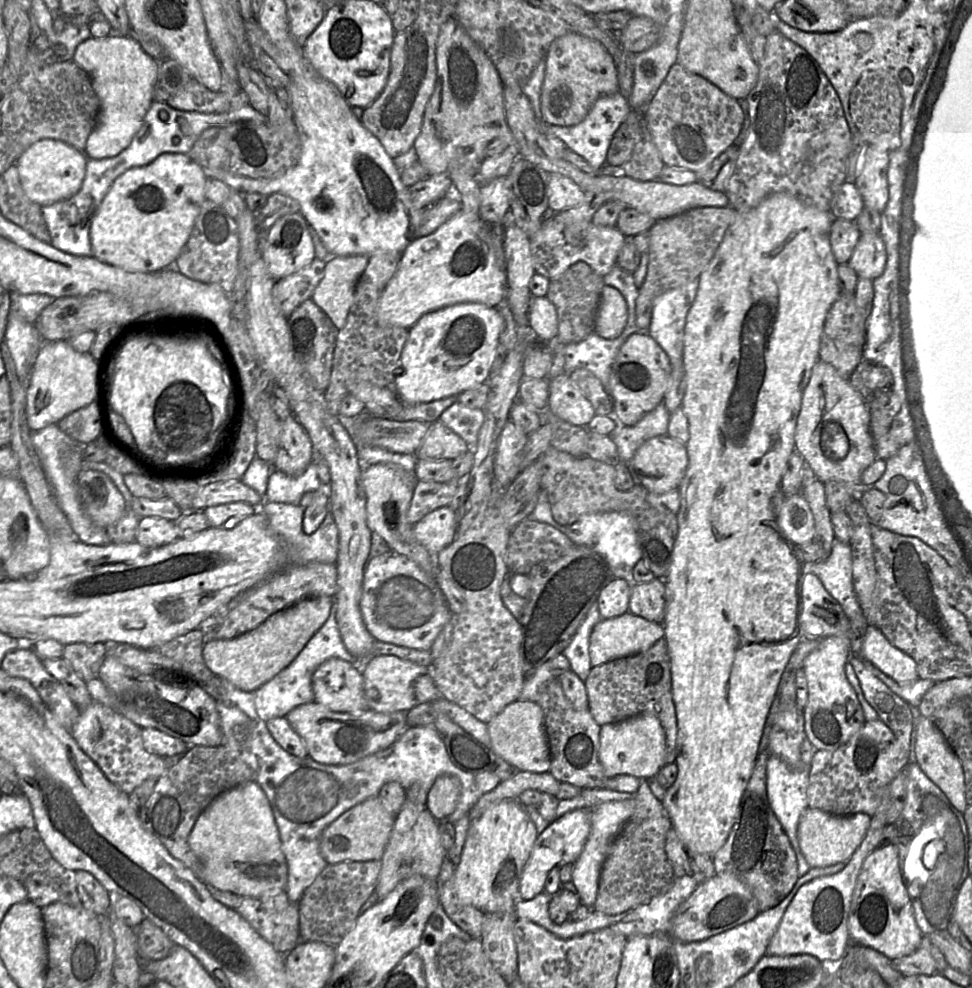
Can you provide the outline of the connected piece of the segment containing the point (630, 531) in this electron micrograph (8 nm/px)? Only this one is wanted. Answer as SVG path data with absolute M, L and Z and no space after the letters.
M541 491L535 509L528 518L549 524L558 531L565 534L574 544L587 546L602 555L613 573L614 568L624 567L626 578L623 580L632 587L635 582L632 570L635 564L642 558L637 537L637 524L635 519L627 512L605 512L596 514L584 514L572 525L561 525L555 521L547 494Z

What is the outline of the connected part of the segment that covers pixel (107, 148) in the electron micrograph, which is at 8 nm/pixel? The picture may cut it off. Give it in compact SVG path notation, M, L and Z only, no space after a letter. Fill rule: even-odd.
M120 35L92 37L82 42L72 61L90 76L100 101L98 121L87 139L84 154L95 160L114 157L129 146L143 123L153 102L159 63L137 41Z

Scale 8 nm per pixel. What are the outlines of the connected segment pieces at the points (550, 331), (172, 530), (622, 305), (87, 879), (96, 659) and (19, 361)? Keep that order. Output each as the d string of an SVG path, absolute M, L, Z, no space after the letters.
M532 297L529 325L542 342L554 340L558 334L558 318L554 305L544 297Z
M160 517L140 518L135 541L145 547L167 545L179 538L176 522Z
M604 286L597 312L594 333L604 339L615 339L623 331L627 321L627 306L620 292Z
M75 871L78 894L82 905L98 917L106 915L110 910L110 892L89 872Z
M73 643L63 646L62 658L85 682L98 678L107 655L104 643Z
M10 294L4 343L13 360L16 375L23 384L28 380L38 351L44 343L34 322L55 298L45 294Z

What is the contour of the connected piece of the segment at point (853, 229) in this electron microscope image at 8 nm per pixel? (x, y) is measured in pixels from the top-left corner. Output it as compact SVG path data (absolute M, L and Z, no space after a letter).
M841 218L833 219L830 227L830 246L838 264L847 264L860 238L855 221Z

